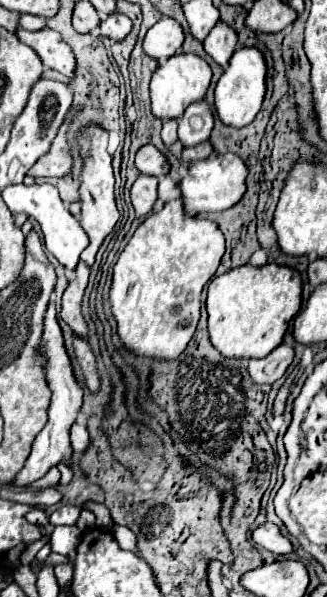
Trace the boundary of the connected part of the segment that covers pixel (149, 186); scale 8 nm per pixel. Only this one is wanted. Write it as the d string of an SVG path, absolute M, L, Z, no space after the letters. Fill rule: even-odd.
M140 175L136 179L136 183L132 185L130 199L132 199L132 205L134 205L136 217L144 217L152 211L152 205L156 201L156 185L158 185L158 179L146 177L146 175Z

